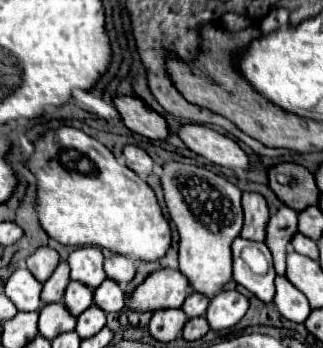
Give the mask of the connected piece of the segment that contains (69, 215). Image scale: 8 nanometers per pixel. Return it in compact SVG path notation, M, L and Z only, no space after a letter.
M63 126L47 132L35 144L35 154L27 162L37 178L37 214L43 230L61 244L69 246L101 246L113 254L129 256L143 262L161 260L171 246L171 226L153 188L141 180L131 168L119 164L101 142L87 136L77 128Z

